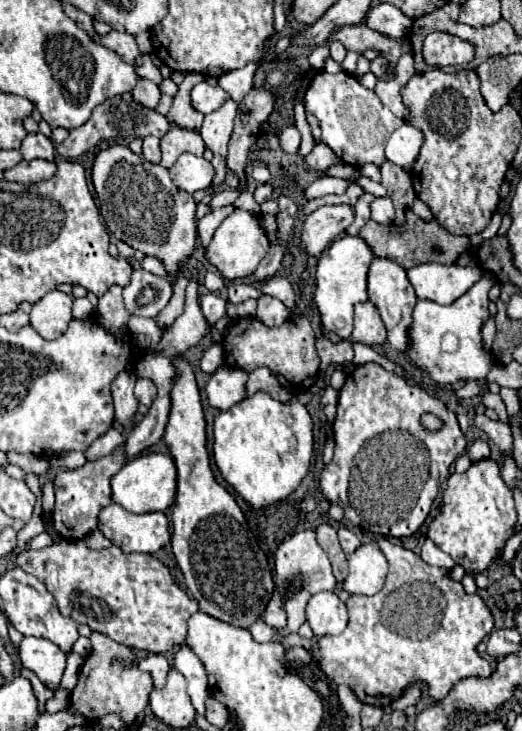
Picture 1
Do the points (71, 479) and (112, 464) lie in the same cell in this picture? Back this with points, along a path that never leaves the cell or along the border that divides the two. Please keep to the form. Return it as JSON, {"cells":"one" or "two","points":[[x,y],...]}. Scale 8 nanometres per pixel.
{"cells":"one","points":[[94,473]]}

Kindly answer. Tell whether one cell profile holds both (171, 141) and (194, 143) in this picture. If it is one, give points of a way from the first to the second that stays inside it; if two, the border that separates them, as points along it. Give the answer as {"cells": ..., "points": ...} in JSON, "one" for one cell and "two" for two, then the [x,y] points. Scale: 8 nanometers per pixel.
{"cells":"one","points":[[183,141]]}

